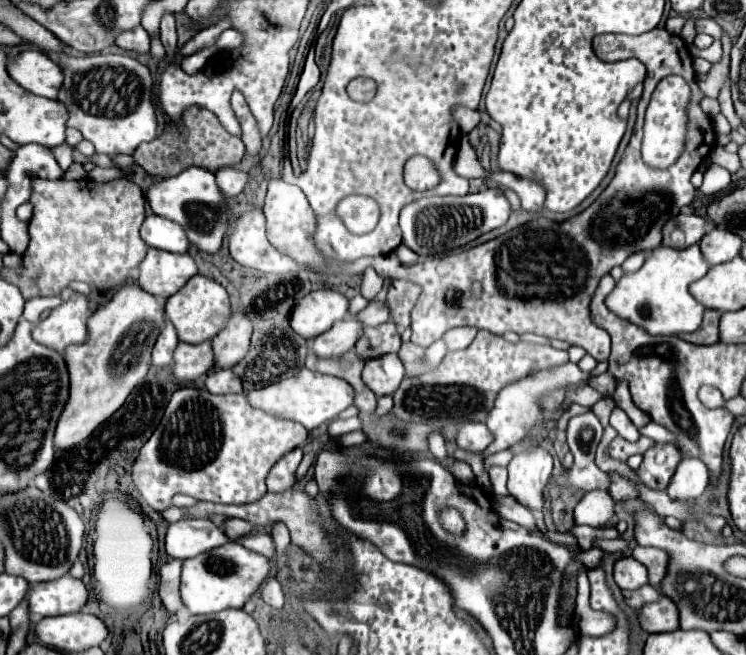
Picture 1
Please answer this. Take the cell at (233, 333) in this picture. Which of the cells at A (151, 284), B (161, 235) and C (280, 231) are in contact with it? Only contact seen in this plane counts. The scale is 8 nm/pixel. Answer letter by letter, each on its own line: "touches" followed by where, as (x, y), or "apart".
A: apart
B: apart
C: apart

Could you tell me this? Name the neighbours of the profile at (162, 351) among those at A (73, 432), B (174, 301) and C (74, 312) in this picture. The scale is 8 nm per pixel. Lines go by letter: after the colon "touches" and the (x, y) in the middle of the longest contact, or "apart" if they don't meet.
A: touches (159, 335)
B: touches (174, 328)
C: apart

